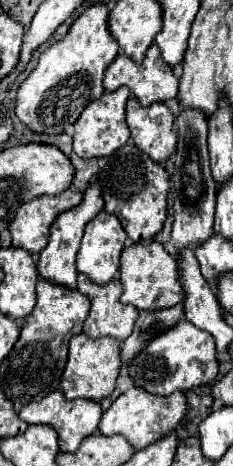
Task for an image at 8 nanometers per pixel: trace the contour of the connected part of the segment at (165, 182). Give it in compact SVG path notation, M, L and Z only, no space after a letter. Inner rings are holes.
M131 140L107 158L97 180L103 190L105 210L121 220L133 242L147 242L163 228L167 216L167 194L171 188L169 174L159 162L145 156L145 152L141 152Z

